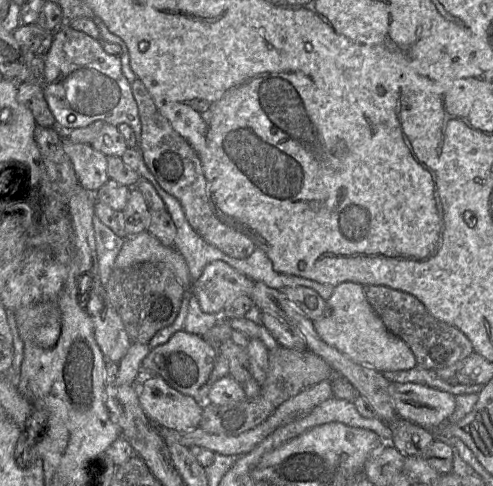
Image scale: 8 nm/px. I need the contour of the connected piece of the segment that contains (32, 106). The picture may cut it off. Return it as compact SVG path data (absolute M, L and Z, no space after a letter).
M23 82L18 85L16 98L31 111L38 126L53 127L55 125L56 121L45 100L42 85Z

